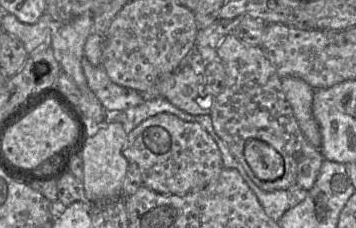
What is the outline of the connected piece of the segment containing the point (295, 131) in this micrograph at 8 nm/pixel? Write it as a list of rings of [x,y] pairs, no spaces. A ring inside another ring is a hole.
[[[231,33],[217,46],[216,54],[227,75],[225,88],[215,96],[210,114],[216,134],[260,189],[275,191],[299,188],[309,191],[316,182],[325,158],[303,135],[282,91],[281,78],[262,48],[247,45]],[[251,139],[261,140],[281,154],[284,160],[284,174],[281,178],[264,181],[254,174],[244,157],[245,144]]]

